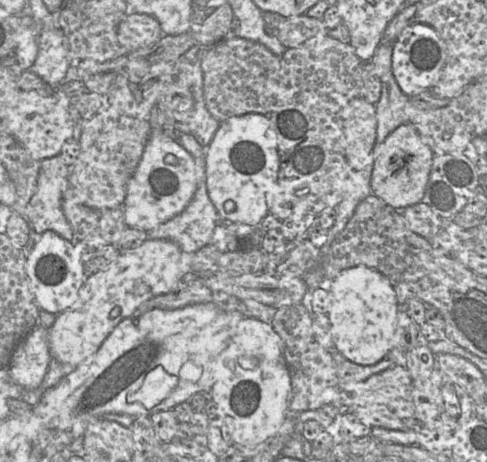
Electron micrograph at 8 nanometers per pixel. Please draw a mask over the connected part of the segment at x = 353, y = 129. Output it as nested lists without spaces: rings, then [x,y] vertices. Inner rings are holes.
[[[364,98],[353,99],[343,111],[345,149],[354,170],[366,165],[376,142],[375,105]]]

